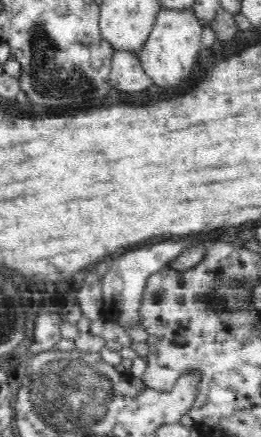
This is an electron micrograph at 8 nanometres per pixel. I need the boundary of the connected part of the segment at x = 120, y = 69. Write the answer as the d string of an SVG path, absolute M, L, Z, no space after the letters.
M113 48L110 84L114 92L115 90L139 92L139 90L151 86L152 83L145 75L136 52Z

